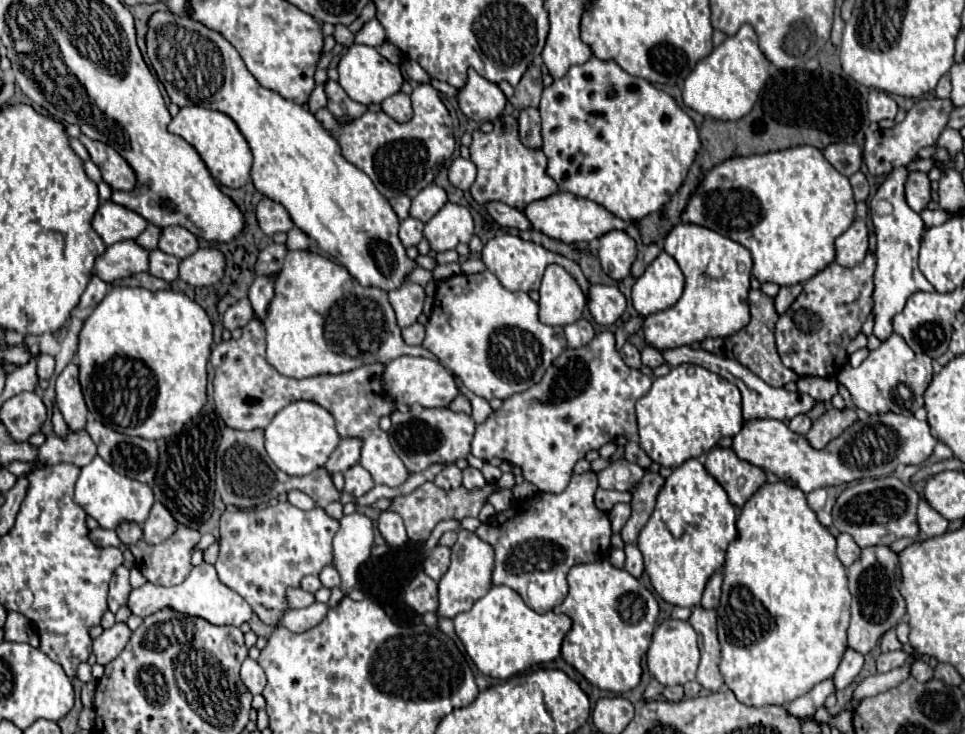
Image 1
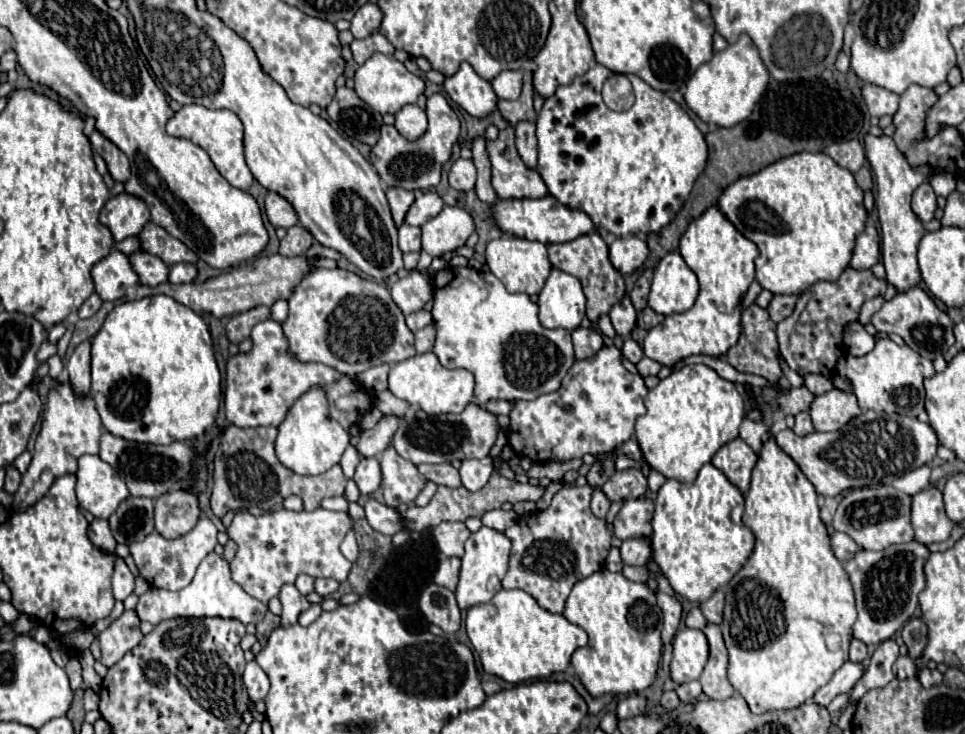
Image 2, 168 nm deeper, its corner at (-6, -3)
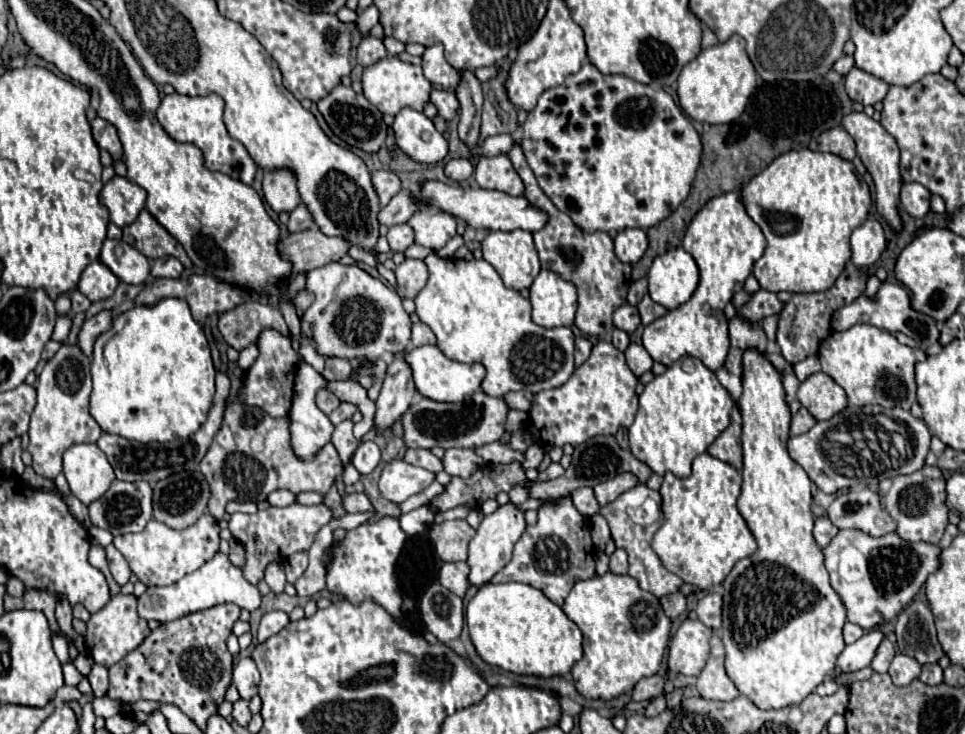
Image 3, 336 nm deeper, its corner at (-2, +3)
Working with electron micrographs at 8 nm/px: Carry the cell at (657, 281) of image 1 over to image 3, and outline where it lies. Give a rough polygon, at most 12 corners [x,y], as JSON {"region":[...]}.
{"region":[[682,247],[658,255],[648,293],[666,309],[686,303],[698,267]]}

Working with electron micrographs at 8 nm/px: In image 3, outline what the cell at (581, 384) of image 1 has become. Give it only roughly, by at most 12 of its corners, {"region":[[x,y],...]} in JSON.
{"region":[[600,339],[564,387],[532,397],[524,429],[580,445],[630,427],[638,379]]}

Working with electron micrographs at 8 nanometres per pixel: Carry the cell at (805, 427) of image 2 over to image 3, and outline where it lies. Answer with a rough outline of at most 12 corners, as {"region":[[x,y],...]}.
{"region":[[804,409],[792,415],[790,435],[812,429],[816,419]]}

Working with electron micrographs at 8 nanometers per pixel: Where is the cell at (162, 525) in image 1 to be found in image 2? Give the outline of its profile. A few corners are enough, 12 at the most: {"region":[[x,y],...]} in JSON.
{"region":[[176,489],[156,499],[156,531],[188,533],[200,517],[198,495]]}

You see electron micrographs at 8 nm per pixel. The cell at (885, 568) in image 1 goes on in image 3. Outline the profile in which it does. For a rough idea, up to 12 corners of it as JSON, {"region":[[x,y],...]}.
{"region":[[840,531],[824,549],[864,631],[912,603],[938,545]]}

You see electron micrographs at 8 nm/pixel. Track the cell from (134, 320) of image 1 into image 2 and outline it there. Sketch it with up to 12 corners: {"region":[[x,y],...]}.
{"region":[[166,295],[92,339],[104,429],[170,445],[214,425],[208,325]]}

